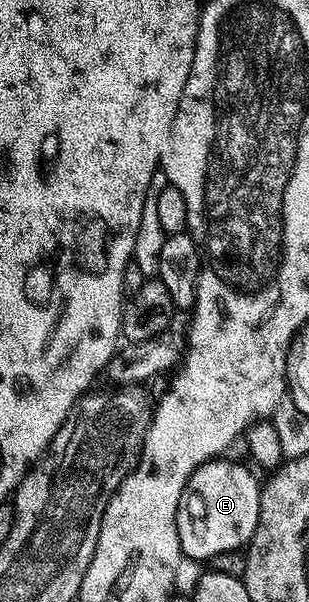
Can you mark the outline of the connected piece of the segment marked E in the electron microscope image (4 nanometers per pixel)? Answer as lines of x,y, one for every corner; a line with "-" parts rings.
213,459
190,475
186,487
182,491
182,499
178,503
176,512
176,526
180,540
180,552
185,558
192,561
211,562
212,557
222,552
243,550
251,541
254,531
258,527
260,518
260,490
261,482
244,465
228,459

